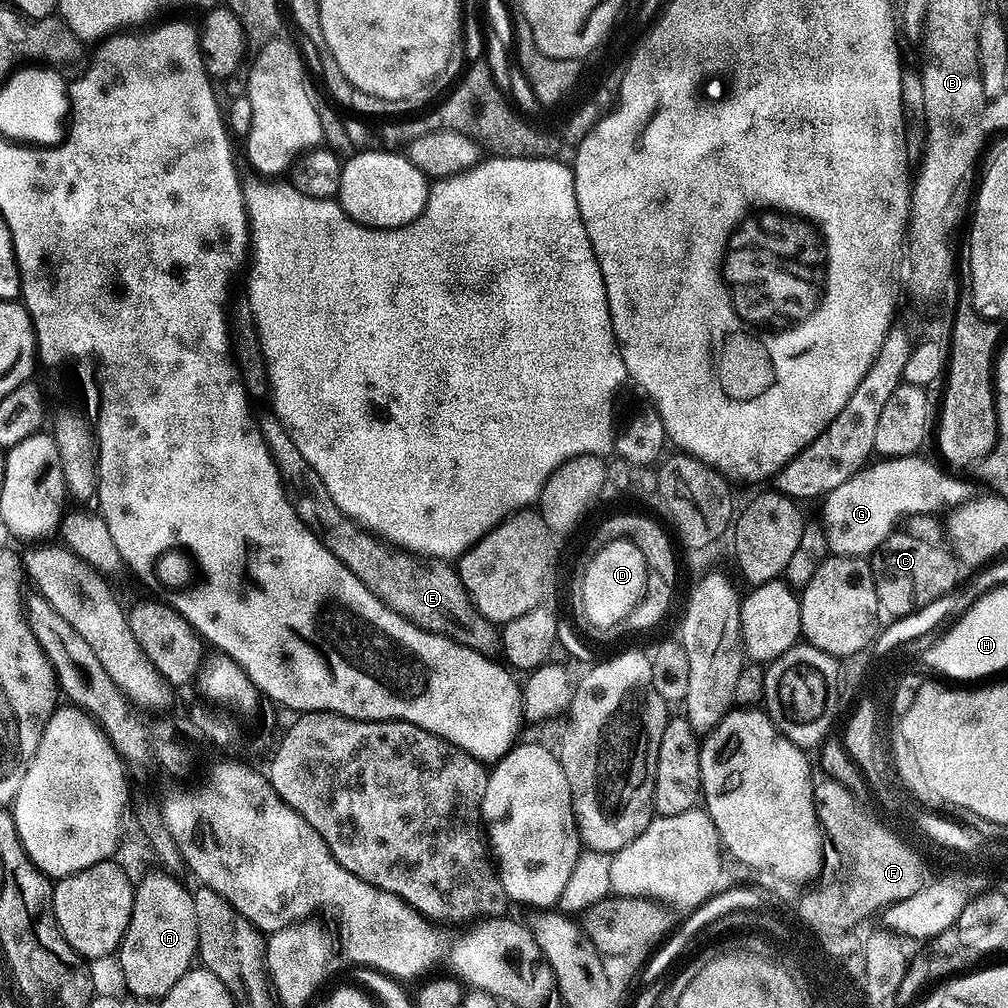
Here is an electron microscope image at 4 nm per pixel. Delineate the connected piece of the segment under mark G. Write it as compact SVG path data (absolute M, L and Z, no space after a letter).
M889 456L869 462L823 497L822 525L831 555L871 557L882 541L897 531L899 520L940 514L943 508L955 510L973 495L970 485L947 476L938 465L922 457Z

